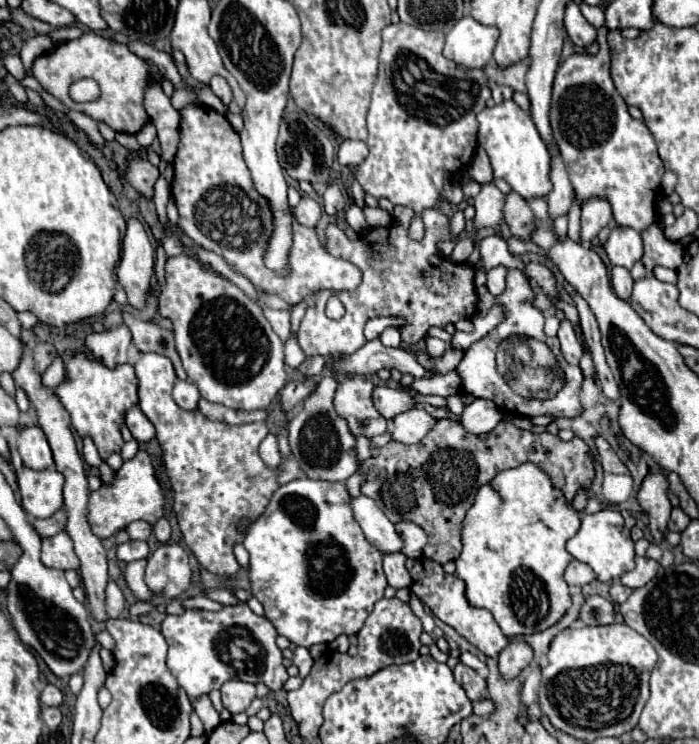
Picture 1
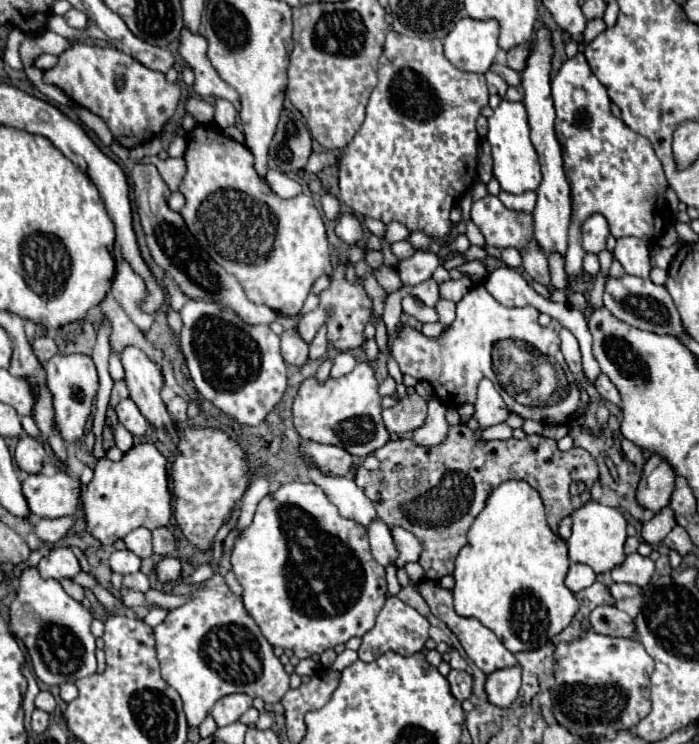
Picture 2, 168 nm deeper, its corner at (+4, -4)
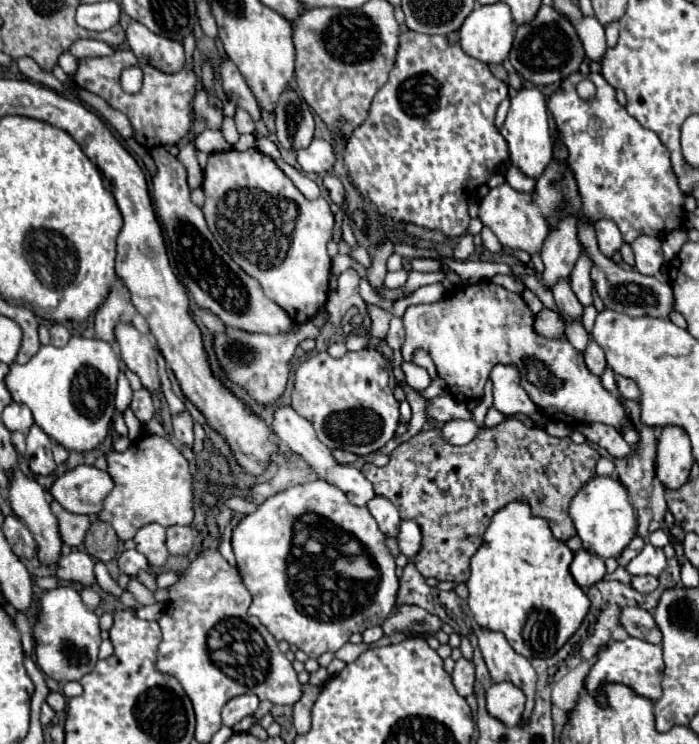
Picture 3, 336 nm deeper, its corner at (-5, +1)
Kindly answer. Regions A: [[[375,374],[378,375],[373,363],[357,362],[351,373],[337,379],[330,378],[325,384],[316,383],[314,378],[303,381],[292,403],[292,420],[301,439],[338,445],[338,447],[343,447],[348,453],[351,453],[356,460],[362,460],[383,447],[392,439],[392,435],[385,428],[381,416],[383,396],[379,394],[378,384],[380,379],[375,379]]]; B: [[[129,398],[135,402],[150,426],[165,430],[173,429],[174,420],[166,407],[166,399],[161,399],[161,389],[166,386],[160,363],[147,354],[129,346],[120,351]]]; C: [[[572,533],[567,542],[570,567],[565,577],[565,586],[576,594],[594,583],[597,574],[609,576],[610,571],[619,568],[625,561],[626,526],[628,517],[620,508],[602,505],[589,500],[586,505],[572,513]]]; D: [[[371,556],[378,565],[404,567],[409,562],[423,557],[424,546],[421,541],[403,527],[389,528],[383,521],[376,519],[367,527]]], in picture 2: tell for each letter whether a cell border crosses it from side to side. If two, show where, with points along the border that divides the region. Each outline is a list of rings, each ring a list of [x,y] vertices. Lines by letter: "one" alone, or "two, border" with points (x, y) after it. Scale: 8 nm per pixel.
A: one
B: one
C: two, border (570, 562), (586, 564), (596, 574)
D: two, border (391, 528), (390, 533), (394, 547), (398, 552), (394, 560), (395, 563)

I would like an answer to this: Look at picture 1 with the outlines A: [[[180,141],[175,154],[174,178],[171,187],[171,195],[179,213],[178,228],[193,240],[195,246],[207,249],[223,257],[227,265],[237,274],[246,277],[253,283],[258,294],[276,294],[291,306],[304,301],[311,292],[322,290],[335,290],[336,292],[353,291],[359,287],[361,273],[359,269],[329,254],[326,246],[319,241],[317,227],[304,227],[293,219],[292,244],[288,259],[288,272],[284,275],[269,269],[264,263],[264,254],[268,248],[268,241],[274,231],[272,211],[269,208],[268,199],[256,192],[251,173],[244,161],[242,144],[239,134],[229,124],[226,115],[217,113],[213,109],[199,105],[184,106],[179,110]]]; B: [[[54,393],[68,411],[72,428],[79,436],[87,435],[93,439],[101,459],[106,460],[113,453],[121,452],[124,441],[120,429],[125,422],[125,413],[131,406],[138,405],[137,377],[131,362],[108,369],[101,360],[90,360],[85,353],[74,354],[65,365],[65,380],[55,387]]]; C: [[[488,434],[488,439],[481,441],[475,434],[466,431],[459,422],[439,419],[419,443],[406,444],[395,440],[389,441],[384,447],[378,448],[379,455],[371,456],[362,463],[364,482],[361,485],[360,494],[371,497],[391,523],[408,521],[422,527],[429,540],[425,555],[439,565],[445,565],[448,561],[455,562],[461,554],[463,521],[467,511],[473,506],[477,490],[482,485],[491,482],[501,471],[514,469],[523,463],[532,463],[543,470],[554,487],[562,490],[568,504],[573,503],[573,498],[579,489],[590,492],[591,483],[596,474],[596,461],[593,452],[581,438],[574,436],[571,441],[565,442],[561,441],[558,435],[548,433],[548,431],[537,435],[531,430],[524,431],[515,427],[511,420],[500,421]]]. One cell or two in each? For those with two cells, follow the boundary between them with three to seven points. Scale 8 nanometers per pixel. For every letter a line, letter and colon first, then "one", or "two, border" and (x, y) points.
A: one
B: one
C: one

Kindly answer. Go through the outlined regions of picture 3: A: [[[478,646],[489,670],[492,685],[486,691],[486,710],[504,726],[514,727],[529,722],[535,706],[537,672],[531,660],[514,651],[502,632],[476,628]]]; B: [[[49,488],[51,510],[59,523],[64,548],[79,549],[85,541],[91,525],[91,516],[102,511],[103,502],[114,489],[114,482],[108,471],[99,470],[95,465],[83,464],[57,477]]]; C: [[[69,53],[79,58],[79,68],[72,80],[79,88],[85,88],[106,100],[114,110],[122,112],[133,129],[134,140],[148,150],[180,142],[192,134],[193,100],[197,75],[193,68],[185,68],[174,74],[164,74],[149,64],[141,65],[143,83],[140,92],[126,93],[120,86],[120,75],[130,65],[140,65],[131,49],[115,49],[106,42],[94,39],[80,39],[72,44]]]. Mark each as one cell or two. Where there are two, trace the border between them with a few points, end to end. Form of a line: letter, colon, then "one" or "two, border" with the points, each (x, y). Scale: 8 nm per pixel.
A: two, border (493, 683), (508, 681), (513, 683), (523, 693), (524, 706), (520, 713), (519, 724)
B: two, border (50, 500), (55, 499), (73, 513), (88, 514), (90, 516)
C: two, border (115, 49), (109, 55), (82, 57), (79, 59)

